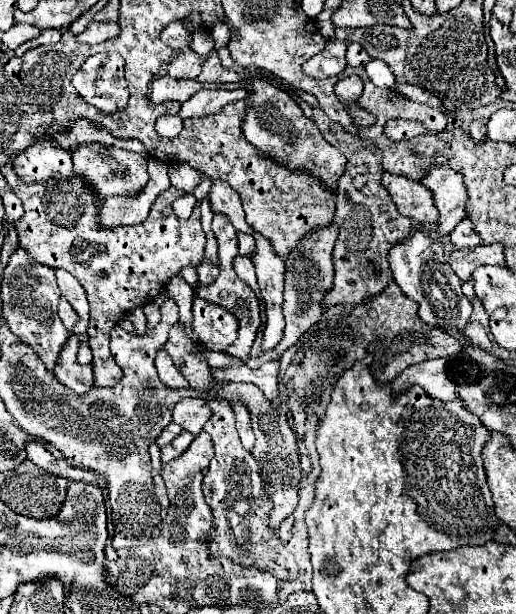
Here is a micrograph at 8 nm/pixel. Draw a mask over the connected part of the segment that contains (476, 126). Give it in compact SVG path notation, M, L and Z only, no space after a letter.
M479 119L469 125L469 134L474 141L486 141L486 125Z

